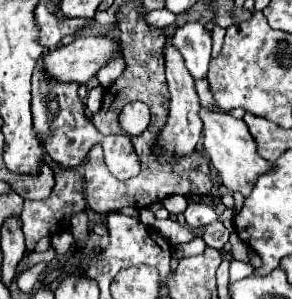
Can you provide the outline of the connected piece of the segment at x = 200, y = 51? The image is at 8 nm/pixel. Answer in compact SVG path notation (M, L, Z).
M186 23L184 27L176 29L170 41L182 53L190 75L194 79L206 79L208 63L210 63L210 49L212 49L210 31L206 31L202 23Z

